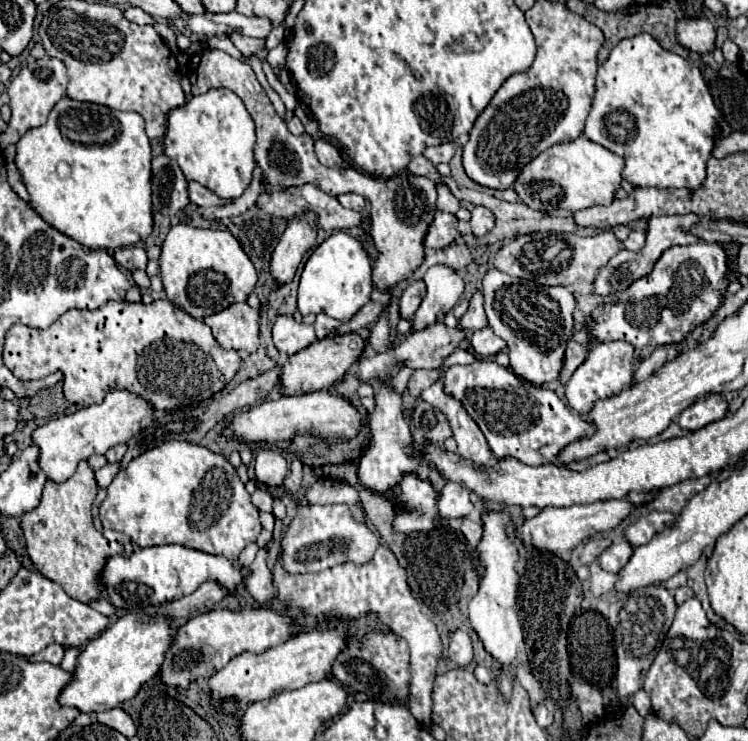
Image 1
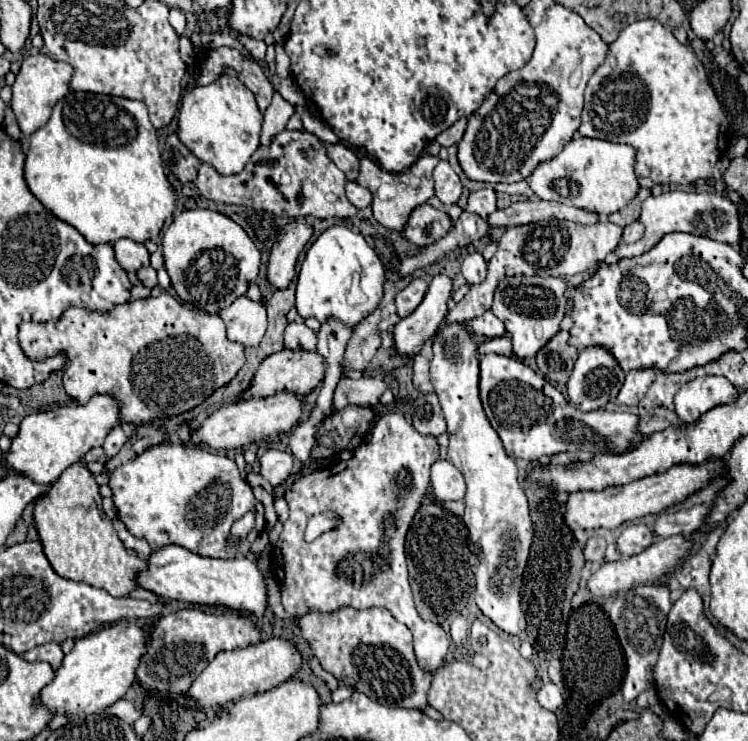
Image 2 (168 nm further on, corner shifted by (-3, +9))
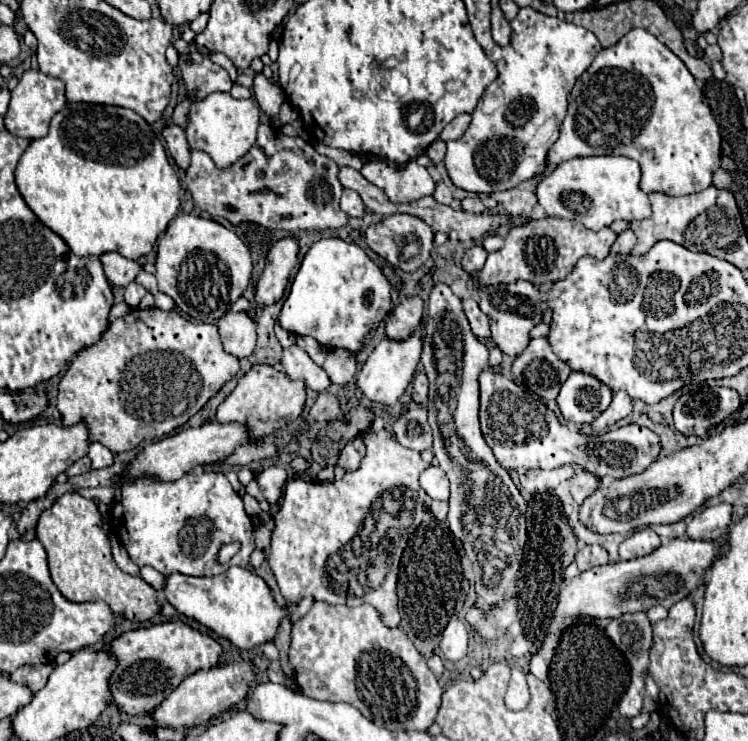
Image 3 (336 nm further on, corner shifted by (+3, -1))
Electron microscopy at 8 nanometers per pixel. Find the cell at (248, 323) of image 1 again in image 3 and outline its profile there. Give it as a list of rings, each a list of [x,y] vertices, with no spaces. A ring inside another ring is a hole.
[[[226,312],[218,320],[222,346],[236,358],[246,358],[256,346],[256,322],[246,312]]]

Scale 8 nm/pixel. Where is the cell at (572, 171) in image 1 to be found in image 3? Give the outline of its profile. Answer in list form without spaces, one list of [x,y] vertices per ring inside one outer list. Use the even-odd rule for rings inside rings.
[[[584,156],[562,162],[552,174],[536,186],[536,200],[552,218],[564,218],[584,224],[588,230],[600,230],[614,220],[644,220],[650,216],[650,200],[638,188],[638,162],[626,156]]]

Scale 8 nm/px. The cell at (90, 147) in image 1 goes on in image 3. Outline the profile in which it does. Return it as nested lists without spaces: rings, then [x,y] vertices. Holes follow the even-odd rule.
[[[66,104],[66,108],[62,108],[50,122],[50,132],[44,138],[32,140],[30,146],[26,148],[26,152],[22,154],[18,166],[16,166],[16,186],[22,194],[22,198],[26,200],[26,204],[30,206],[30,210],[38,216],[38,220],[42,224],[46,224],[52,232],[56,232],[60,238],[64,238],[64,242],[70,246],[70,250],[76,256],[100,256],[104,252],[120,252],[126,258],[138,260],[140,256],[146,256],[154,244],[158,234],[162,234],[168,226],[168,222],[178,214],[178,206],[180,206],[180,182],[178,176],[174,172],[174,168],[170,166],[166,152],[160,144],[160,140],[154,136],[150,124],[134,110],[128,108],[120,108],[120,106],[102,106],[102,104]]]

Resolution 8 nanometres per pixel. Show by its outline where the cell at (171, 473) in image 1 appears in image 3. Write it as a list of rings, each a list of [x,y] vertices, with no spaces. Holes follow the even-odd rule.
[[[188,472],[172,482],[140,476],[126,482],[120,492],[120,502],[114,503],[111,509],[114,530],[132,562],[138,566],[148,564],[164,576],[170,572],[216,576],[226,572],[230,566],[248,566],[254,550],[255,527],[244,512],[242,498],[232,490],[222,472]],[[232,540],[238,540],[242,548],[228,564],[222,566],[216,562],[216,552],[222,544]]]

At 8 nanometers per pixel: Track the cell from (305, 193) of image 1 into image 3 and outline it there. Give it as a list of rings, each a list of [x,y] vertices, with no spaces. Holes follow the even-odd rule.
[[[260,124],[258,128],[258,140],[242,156],[236,164],[232,164],[226,170],[218,170],[210,156],[206,152],[194,152],[192,150],[192,162],[190,168],[186,170],[186,186],[194,198],[194,204],[202,210],[206,210],[210,216],[222,216],[232,224],[240,222],[256,222],[264,228],[270,230],[324,230],[324,228],[342,228],[348,222],[348,216],[340,210],[340,194],[342,186],[338,182],[338,166],[326,156],[320,156],[312,144],[308,144],[304,138],[288,138],[280,132],[280,128],[270,126],[270,124]],[[282,162],[288,162],[290,172],[280,174]]]

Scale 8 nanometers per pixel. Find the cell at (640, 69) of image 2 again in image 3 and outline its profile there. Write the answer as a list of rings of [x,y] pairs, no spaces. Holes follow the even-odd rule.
[[[634,28],[622,36],[618,44],[604,48],[594,58],[590,68],[578,78],[568,96],[568,114],[562,122],[560,138],[548,152],[546,172],[538,174],[536,180],[570,158],[614,154],[628,156],[640,164],[642,192],[686,196],[702,192],[712,184],[712,174],[720,168],[720,140],[720,128],[712,116],[712,110],[704,104],[704,96],[682,60],[648,30]]]

